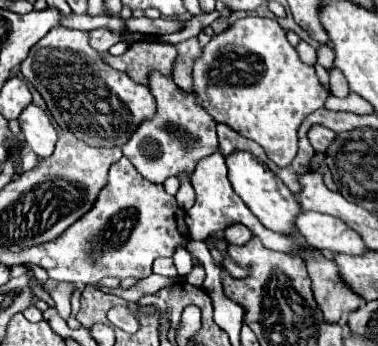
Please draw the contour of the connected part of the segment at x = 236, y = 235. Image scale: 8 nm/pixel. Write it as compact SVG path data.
M232 225L232 227L228 227L228 229L224 231L224 237L226 237L226 241L232 243L232 245L244 245L244 243L250 241L252 233L250 233L246 227L242 227L242 225Z

